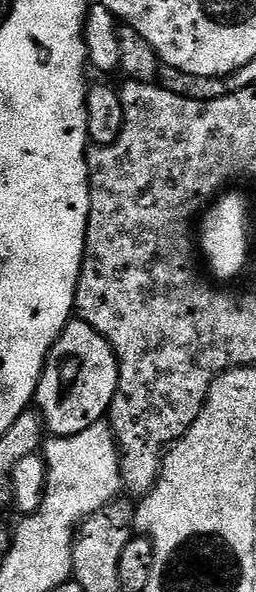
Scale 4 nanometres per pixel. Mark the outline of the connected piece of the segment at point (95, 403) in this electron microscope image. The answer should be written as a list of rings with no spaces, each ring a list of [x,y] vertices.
[[[69,320],[50,350],[36,391],[34,404],[45,429],[53,437],[73,436],[82,434],[86,426],[101,423],[107,417],[108,407],[118,390],[119,373],[120,362],[106,338],[84,320]]]

